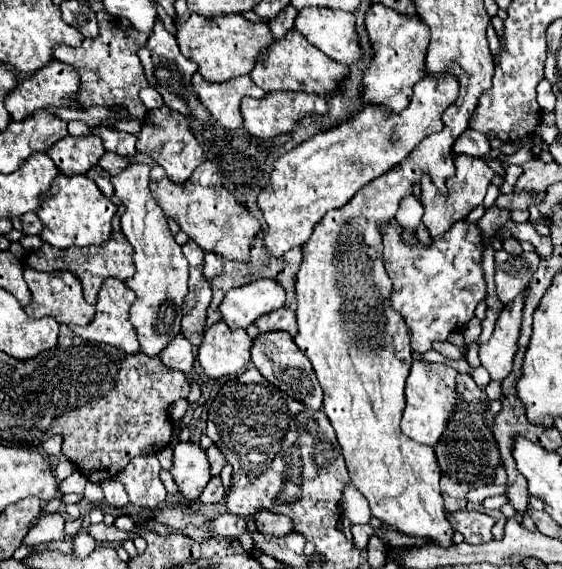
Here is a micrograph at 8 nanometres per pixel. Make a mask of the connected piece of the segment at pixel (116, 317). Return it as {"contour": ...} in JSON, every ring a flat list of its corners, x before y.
{"contour":[[109,279,105,281,105,285,101,285,101,291,99,291,99,301,97,301,97,313,95,313,95,319,89,323,89,327,73,327,73,333,77,333,79,337,87,339,87,341,103,341,103,343,109,343,125,353,137,353,139,351,139,341,137,341,137,331,135,327,131,325,129,321,129,309,135,301,135,293,123,283,123,281,117,281,117,279]]}

